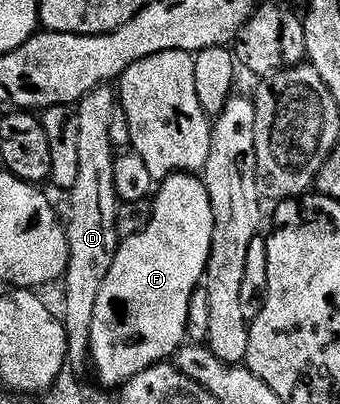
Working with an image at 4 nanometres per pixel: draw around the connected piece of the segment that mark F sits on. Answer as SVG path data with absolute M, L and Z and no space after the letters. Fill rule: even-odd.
M170 174L168 178L158 183L153 194L153 205L151 206L151 217L147 220L147 226L143 231L132 238L122 239L119 250L113 256L113 268L109 268L109 276L105 276L105 284L101 284L101 296L97 296L97 309L93 312L93 324L91 325L91 357L90 365L95 365L95 374L99 377L100 387L121 388L133 376L145 372L145 368L156 364L163 364L179 351L187 338L187 317L189 316L189 300L193 292L200 289L203 275L207 273L207 261L213 244L213 208L209 200L209 192L205 188L202 177L195 174Z

